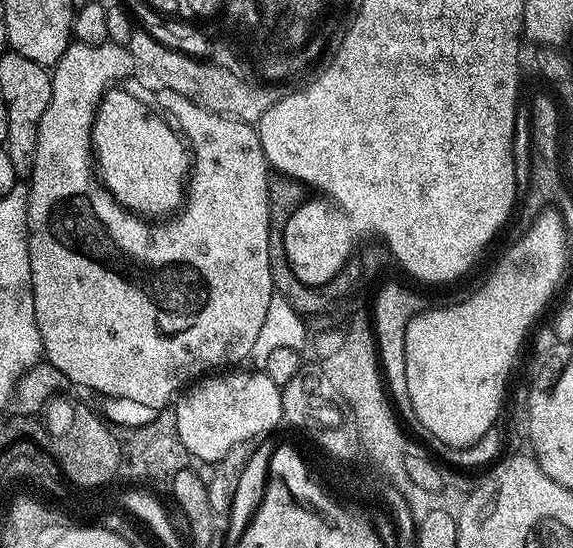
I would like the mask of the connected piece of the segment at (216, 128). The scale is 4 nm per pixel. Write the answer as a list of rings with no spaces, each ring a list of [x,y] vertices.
[[[74,43],[64,51],[64,55],[52,69],[50,79],[52,99],[48,103],[48,111],[44,111],[44,119],[40,119],[36,139],[36,163],[32,175],[28,178],[30,189],[28,188],[26,198],[26,242],[30,256],[30,286],[34,296],[36,327],[40,331],[45,360],[49,361],[52,367],[56,367],[58,374],[65,380],[67,377],[72,384],[82,388],[83,402],[93,406],[107,422],[115,426],[122,425],[121,427],[133,427],[153,421],[155,415],[167,408],[175,394],[187,383],[211,371],[237,366],[234,365],[237,361],[242,361],[245,357],[249,358],[264,324],[269,299],[275,294],[274,277],[269,273],[268,261],[268,162],[265,151],[262,150],[261,139],[258,138],[258,130],[251,122],[238,121],[235,117],[222,117],[219,113],[210,113],[204,107],[192,103],[192,99],[184,99],[184,95],[176,95],[176,91],[171,89],[157,90],[158,105],[163,109],[161,112],[170,113],[169,120],[180,130],[188,146],[189,156],[192,158],[188,180],[184,185],[184,200],[173,216],[162,221],[163,225],[149,225],[151,223],[149,220],[143,219],[137,212],[131,212],[113,197],[96,176],[95,166],[92,164],[91,144],[94,117],[98,113],[100,99],[115,84],[113,81],[124,80],[129,75],[130,69],[132,70],[132,58],[129,48],[124,45]]]

